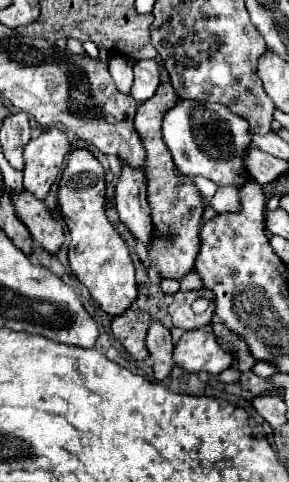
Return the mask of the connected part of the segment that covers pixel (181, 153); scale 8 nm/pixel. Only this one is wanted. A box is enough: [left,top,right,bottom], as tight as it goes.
[163,99,251,187]

